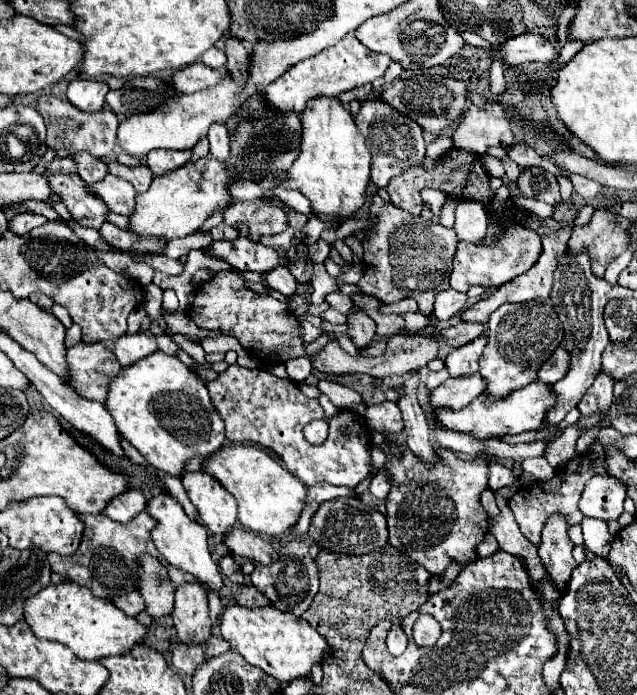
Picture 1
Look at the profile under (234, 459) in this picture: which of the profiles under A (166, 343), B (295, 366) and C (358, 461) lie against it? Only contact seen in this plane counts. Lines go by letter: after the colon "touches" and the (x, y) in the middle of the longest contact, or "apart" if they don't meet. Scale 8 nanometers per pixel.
A: apart
B: apart
C: touches (275, 457)

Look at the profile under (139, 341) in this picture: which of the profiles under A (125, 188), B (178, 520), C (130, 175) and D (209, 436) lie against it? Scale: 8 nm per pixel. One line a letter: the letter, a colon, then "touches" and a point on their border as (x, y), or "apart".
A: apart
B: apart
C: apart
D: touches (139, 360)

